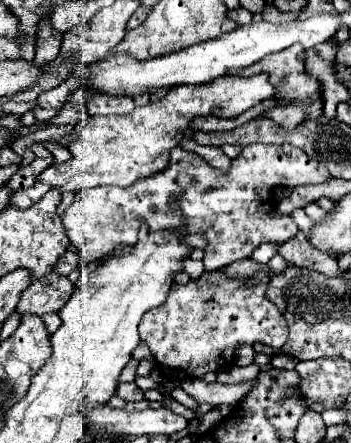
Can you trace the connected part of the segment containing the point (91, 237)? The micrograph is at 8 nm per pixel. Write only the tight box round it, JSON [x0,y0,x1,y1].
[62,144,330,272]

